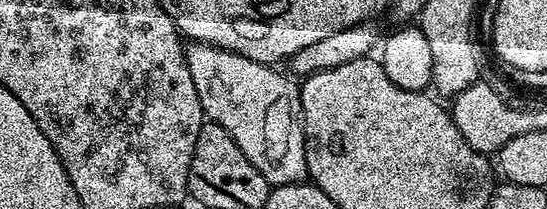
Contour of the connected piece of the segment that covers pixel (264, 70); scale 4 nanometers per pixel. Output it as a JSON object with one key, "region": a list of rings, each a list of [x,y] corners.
{"region":[[[191,42],[186,47],[186,60],[188,61],[188,73],[192,73],[192,85],[196,85],[196,97],[200,97],[200,105],[202,106],[202,114],[209,122],[219,123],[228,134],[232,137],[232,141],[236,141],[236,145],[240,145],[240,153],[244,153],[244,157],[248,157],[248,161],[252,161],[252,165],[256,165],[256,169],[263,177],[272,185],[281,185],[284,183],[300,183],[307,178],[306,174],[306,134],[302,131],[302,89],[301,86],[285,70],[277,71],[277,66],[268,63],[257,63],[248,57],[244,57],[235,51],[226,51],[223,47],[214,47],[211,43]]]}

